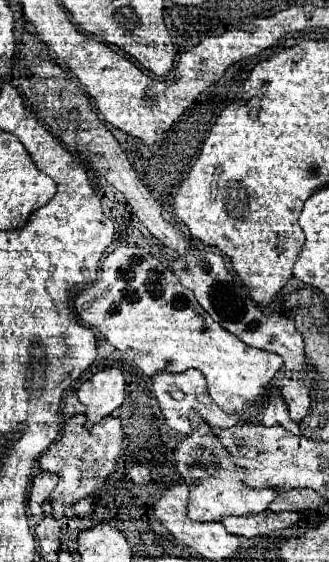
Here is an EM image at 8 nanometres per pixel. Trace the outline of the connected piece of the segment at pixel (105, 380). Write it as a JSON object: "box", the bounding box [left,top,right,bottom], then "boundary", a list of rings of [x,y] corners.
{"box":[78,368,124,424],"boundary":[[[118,368],[100,370],[78,390],[78,398],[86,406],[86,418],[94,424],[110,416],[124,402],[124,396],[124,376]]]}

